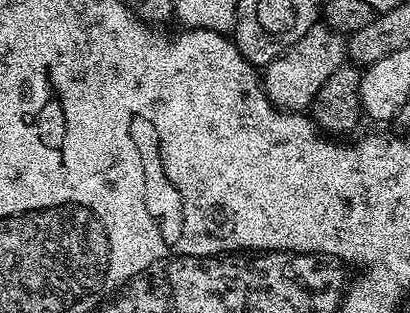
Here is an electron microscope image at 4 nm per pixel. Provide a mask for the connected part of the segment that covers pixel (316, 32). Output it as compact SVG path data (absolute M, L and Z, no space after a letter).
M320 21L314 23L285 53L281 53L273 62L262 68L261 78L267 97L277 107L284 111L303 113L311 106L317 97L317 89L329 81L329 76L339 67L344 66L347 59L347 41L339 32Z

